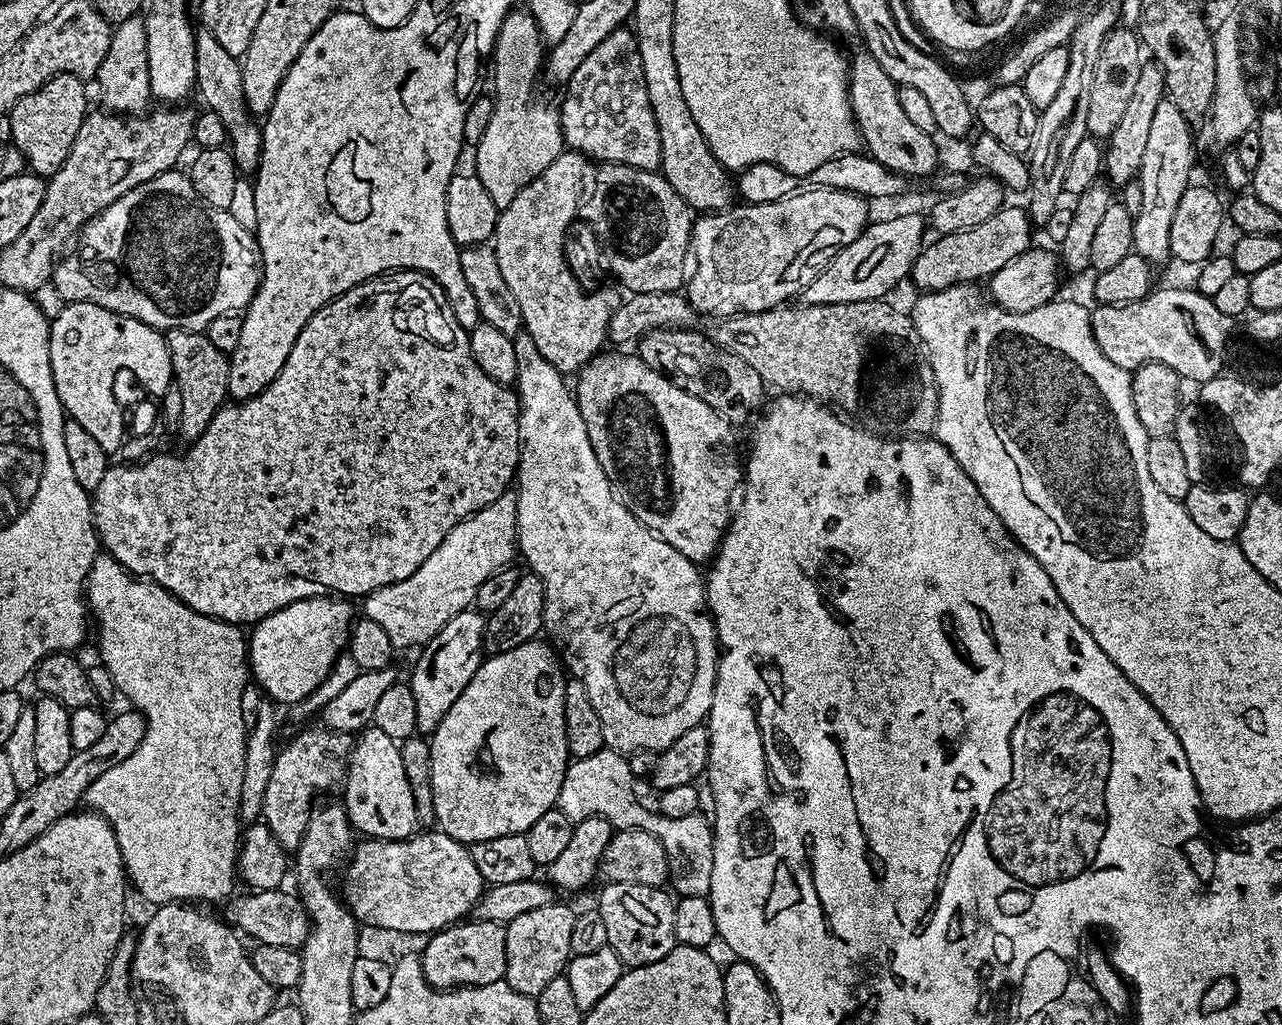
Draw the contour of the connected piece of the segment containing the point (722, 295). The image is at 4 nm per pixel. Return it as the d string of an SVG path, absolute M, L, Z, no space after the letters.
M808 186L805 192L796 190L791 194L782 197L780 200L767 201L765 204L751 204L740 202L735 206L729 206L723 210L717 210L701 215L692 226L692 242L690 245L691 263L696 263L696 269L691 269L690 275L686 280L686 299L701 317L704 318L723 318L726 316L739 316L742 312L765 312L771 308L781 307L785 302L791 301L793 298L799 297L804 289L810 286L810 282L814 282L814 278L818 278L818 274L823 268L828 267L828 263L837 256L846 246L850 246L850 242L854 242L861 236L865 228L870 223L868 217L869 201L863 196L855 196L853 192L843 192L842 190L834 190L833 188L818 188Z

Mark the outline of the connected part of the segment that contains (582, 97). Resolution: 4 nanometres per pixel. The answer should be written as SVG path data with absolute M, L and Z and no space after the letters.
M627 27L618 28L611 33L612 40L605 38L600 45L586 54L586 58L574 70L568 79L564 101L558 104L560 125L564 134L564 143L585 157L607 162L625 164L647 172L657 171L662 158L662 138L658 134L658 122L650 106L650 94L646 90L644 63L636 49L636 33Z

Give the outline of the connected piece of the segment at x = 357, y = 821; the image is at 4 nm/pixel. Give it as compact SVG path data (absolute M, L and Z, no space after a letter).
M369 726L355 737L343 784L343 815L348 817L353 829L361 837L374 840L408 840L417 835L414 794L410 794L410 782L406 782L400 744L394 738L388 737L383 730Z

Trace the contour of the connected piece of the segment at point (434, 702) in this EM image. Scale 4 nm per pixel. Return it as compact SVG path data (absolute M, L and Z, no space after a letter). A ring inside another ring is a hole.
M465 610L454 614L446 626L442 626L427 644L419 649L420 657L412 668L410 687L414 694L417 733L431 734L436 731L438 722L446 718L450 706L458 702L462 690L470 686L474 674L480 669L485 659L484 625L485 613L479 610ZM425 732L425 733L424 733Z

